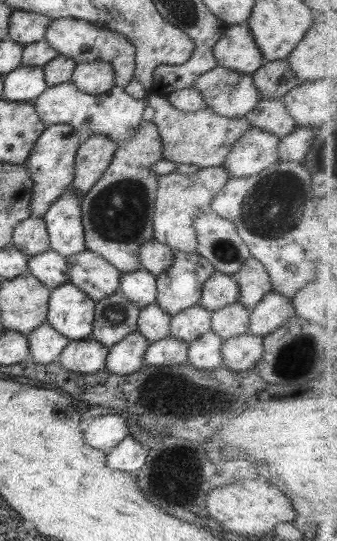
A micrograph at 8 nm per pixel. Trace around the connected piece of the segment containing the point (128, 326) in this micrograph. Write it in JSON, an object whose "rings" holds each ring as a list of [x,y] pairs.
{"rings":[[[120,292],[101,298],[95,302],[90,338],[104,347],[112,347],[137,331],[139,310]]]}

